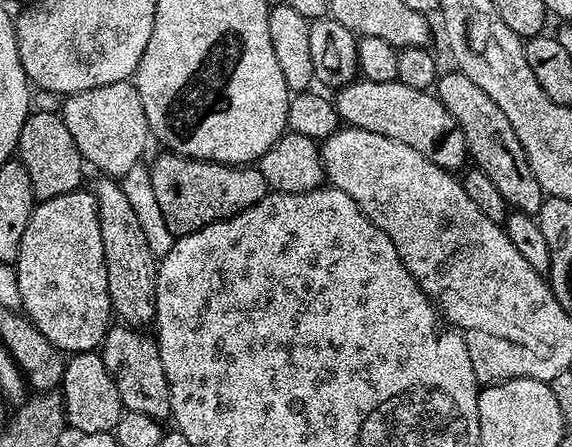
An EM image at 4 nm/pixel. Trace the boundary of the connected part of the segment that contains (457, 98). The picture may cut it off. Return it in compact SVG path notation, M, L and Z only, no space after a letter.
M441 72L434 86L434 92L441 103L454 115L458 127L462 127L462 135L466 139L468 156L475 168L490 175L494 187L506 199L509 210L518 213L539 214L545 199L543 187L534 179L534 171L530 171L530 163L526 159L526 151L522 151L522 143L518 143L518 135L514 135L514 127L510 127L510 119L498 108L498 103L478 87L478 83L462 72Z

